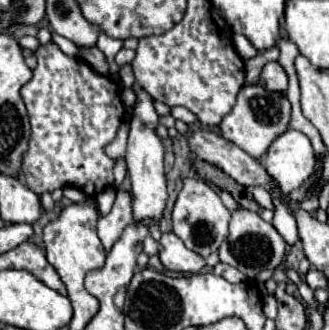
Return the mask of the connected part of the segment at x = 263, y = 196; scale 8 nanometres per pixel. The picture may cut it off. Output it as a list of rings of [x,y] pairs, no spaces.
[[[247,187],[249,193],[253,195],[253,199],[259,203],[261,207],[273,210],[274,205],[271,199],[271,194],[268,191],[263,191],[263,187]]]

